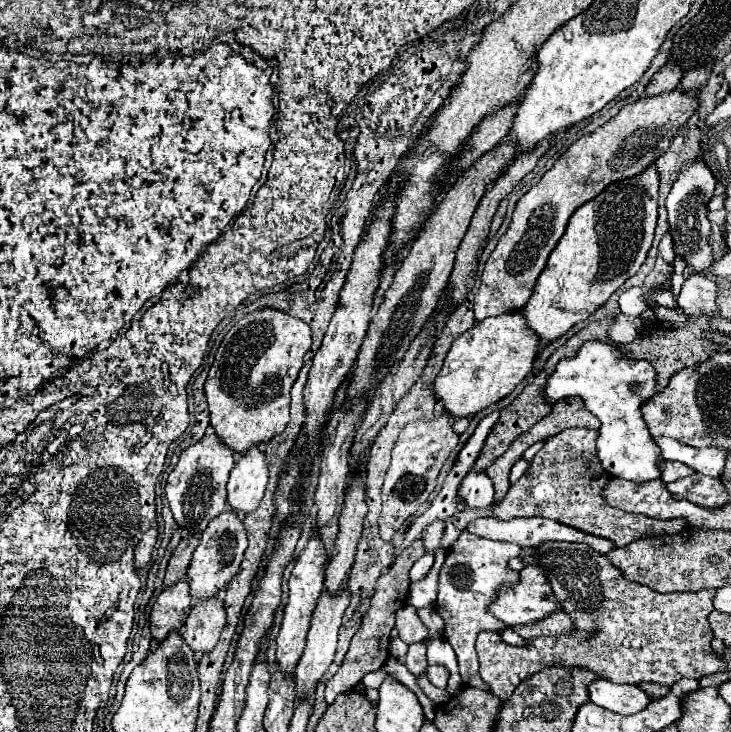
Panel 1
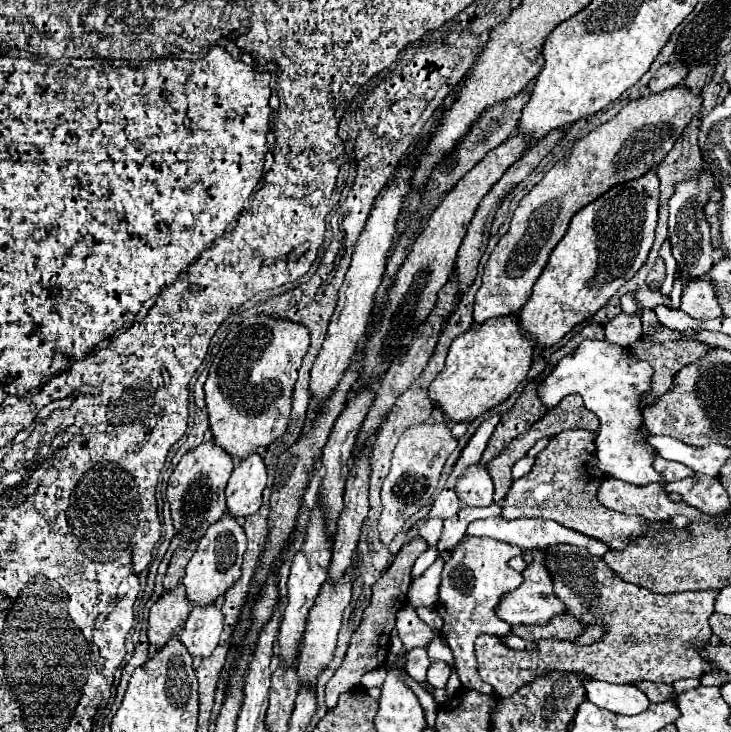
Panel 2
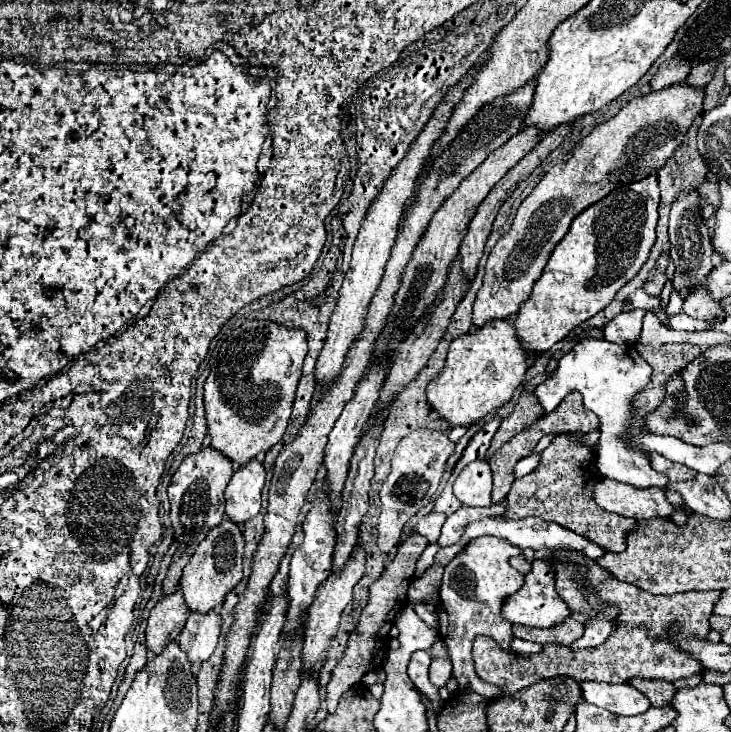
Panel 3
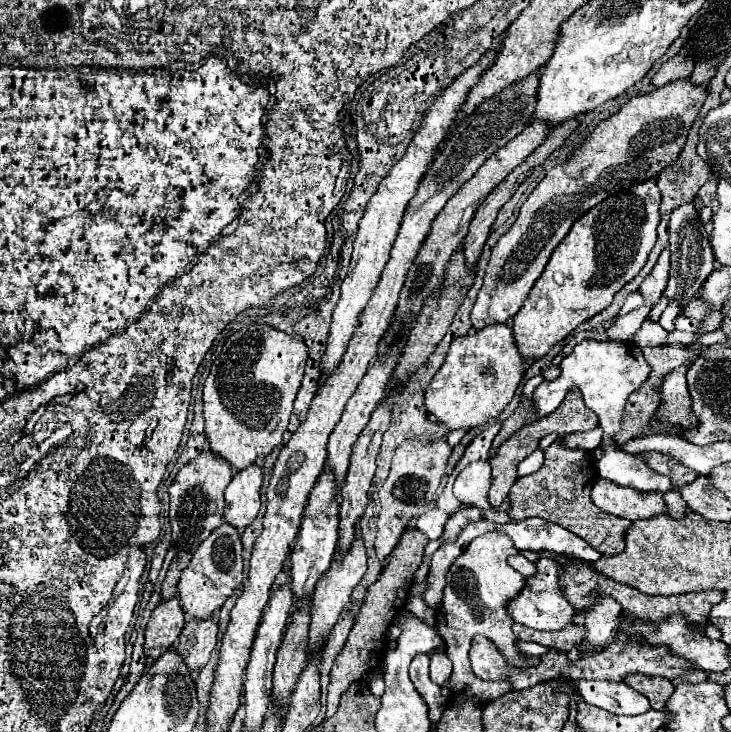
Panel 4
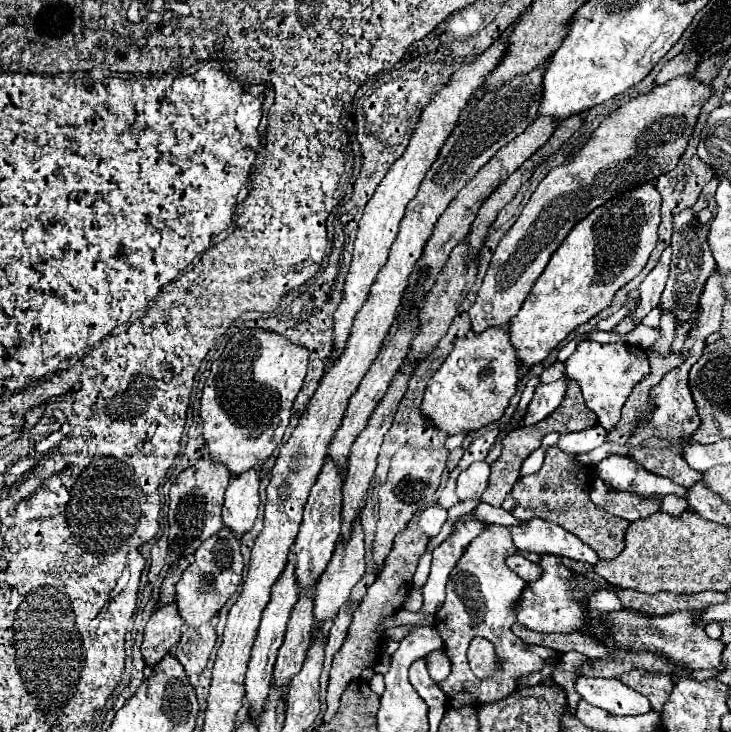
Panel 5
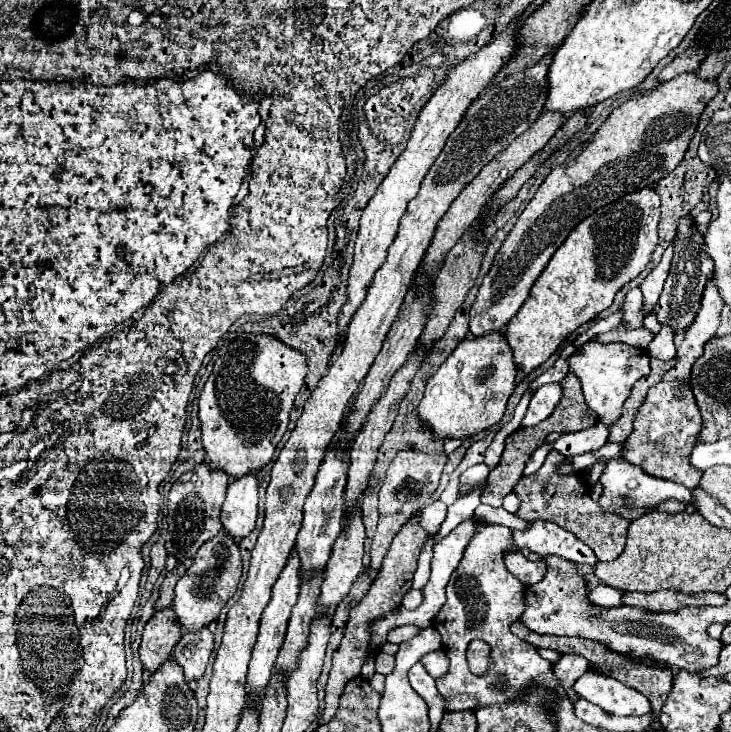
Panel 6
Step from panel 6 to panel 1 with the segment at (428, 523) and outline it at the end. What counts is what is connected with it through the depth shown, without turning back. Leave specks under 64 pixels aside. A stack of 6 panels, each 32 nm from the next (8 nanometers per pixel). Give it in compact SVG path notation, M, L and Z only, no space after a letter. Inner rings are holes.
M436 520L436 522L432 522L430 526L428 526L428 530L424 532L424 548L426 548L426 552L440 552L440 538L444 536L444 528L440 526L440 520Z

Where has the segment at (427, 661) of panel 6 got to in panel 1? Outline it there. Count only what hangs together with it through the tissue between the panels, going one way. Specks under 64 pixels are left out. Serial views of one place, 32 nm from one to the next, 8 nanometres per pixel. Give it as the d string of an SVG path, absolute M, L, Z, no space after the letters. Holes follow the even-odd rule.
M430 666L428 668L428 680L440 688L446 688L448 682L448 670L442 666Z

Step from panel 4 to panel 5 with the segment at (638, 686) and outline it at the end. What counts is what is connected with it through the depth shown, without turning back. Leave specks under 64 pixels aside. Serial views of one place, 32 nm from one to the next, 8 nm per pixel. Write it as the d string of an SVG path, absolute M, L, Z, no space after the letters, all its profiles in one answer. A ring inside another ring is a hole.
M644 670L626 672L624 676L620 676L620 680L626 686L634 688L636 692L644 694L650 700L652 710L656 710L656 712L662 712L662 706L668 700L672 688L674 688L670 676L666 676L666 674L650 674L650 672L644 672Z

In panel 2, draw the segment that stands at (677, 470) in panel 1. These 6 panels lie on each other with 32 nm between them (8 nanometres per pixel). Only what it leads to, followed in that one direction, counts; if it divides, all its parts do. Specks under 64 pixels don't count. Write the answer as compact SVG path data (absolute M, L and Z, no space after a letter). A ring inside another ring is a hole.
M656 456L656 460L654 460L654 468L656 468L664 478L666 478L666 482L682 480L682 478L688 478L688 476L692 476L692 474L694 474L694 472L692 472L690 468L686 468L684 464L664 460L662 456Z

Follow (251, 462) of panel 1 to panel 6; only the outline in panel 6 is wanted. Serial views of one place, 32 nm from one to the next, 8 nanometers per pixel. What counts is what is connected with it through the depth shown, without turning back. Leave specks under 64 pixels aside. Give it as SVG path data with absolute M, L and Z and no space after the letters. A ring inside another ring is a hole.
M250 472L240 480L232 480L222 504L222 526L236 540L248 536L254 530L258 514L258 480Z

